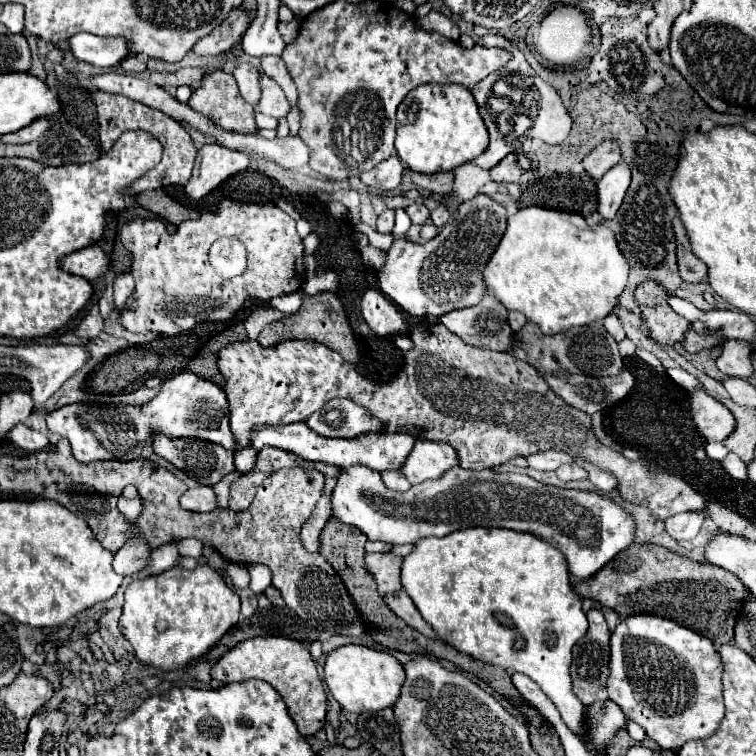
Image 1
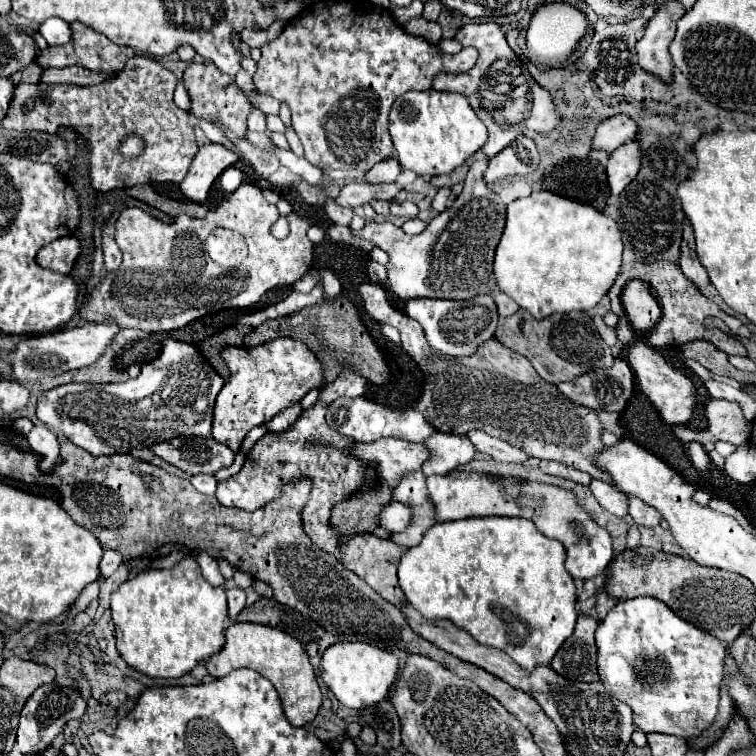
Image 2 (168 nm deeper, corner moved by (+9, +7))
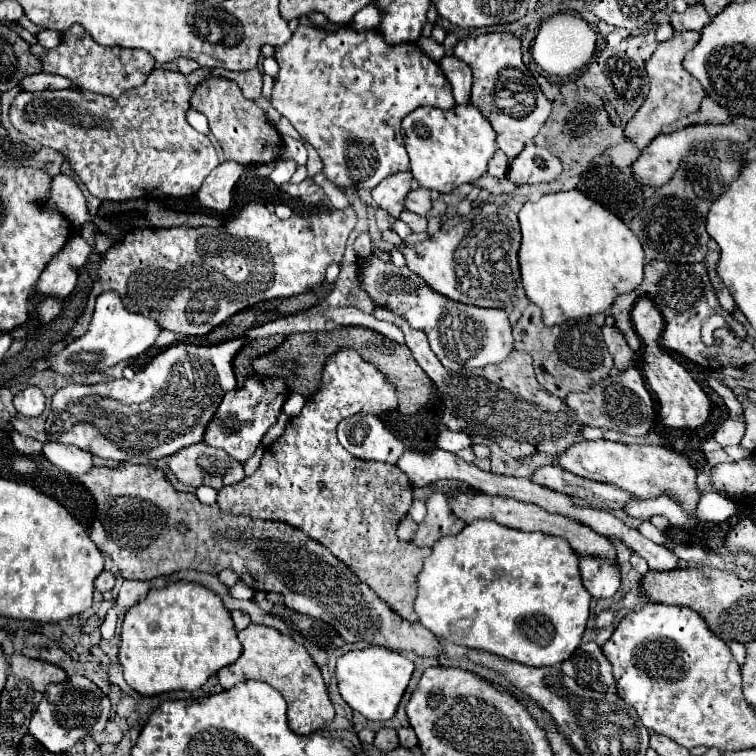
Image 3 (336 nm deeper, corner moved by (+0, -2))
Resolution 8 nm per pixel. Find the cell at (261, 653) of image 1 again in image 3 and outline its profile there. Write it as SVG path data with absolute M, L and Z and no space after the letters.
M248 624L242 632L238 632L238 640L244 648L242 656L234 664L218 670L222 688L232 688L242 680L260 680L270 684L284 696L288 704L288 724L296 734L312 734L334 720L334 708L328 698L320 668L302 644L298 644L292 636L262 624Z

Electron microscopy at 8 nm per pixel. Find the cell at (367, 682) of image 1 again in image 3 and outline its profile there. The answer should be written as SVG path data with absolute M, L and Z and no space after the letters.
M382 646L346 652L336 662L336 678L338 678L340 696L352 710L360 712L368 720L388 720L394 716L400 704L400 698L410 682L412 672L414 672L414 664L408 658L400 656L398 652L386 650Z

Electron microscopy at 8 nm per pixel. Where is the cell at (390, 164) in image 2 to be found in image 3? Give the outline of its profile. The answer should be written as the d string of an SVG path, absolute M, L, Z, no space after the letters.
M400 172L400 174L388 176L386 180L382 180L382 184L378 184L372 190L372 198L382 210L398 218L400 212L404 210L404 198L410 192L410 188L412 188L410 172Z

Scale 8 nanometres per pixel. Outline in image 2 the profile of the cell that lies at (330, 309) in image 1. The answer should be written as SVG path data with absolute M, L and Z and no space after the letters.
M339 297L335 301L323 301L321 305L307 307L301 313L267 321L261 327L257 327L255 331L251 331L243 339L243 343L245 343L245 347L257 347L257 345L267 343L269 339L277 339L277 337L291 337L291 339L303 341L317 355L317 359L321 359L325 385L333 383L339 375L339 369L343 369L343 367L351 367L351 369L359 371L359 375L365 375L375 385L385 385L391 381L391 369L385 363L381 349L377 347L377 343L365 329L357 307L345 297Z

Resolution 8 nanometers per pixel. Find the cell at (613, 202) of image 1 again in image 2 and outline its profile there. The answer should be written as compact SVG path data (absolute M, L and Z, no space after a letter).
M637 141L625 143L617 151L611 153L607 161L607 177L609 177L611 195L617 197L637 177L637 171L641 169L641 159L643 159L643 151Z

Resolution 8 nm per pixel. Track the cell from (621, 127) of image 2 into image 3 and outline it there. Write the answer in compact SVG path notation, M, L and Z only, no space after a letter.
M694 30L676 32L670 40L660 42L656 46L652 58L646 62L646 74L648 74L648 80L650 80L650 92L648 92L648 98L644 100L644 104L640 106L640 110L634 114L634 118L624 128L626 140L634 142L640 150L644 150L660 134L660 130L664 126L670 126L676 120L686 118L688 114L692 114L692 112L696 112L700 108L700 100L706 96L706 92L702 90L698 80L694 80L694 76L690 76L682 68L684 54L698 40L700 40L700 34L694 32Z

